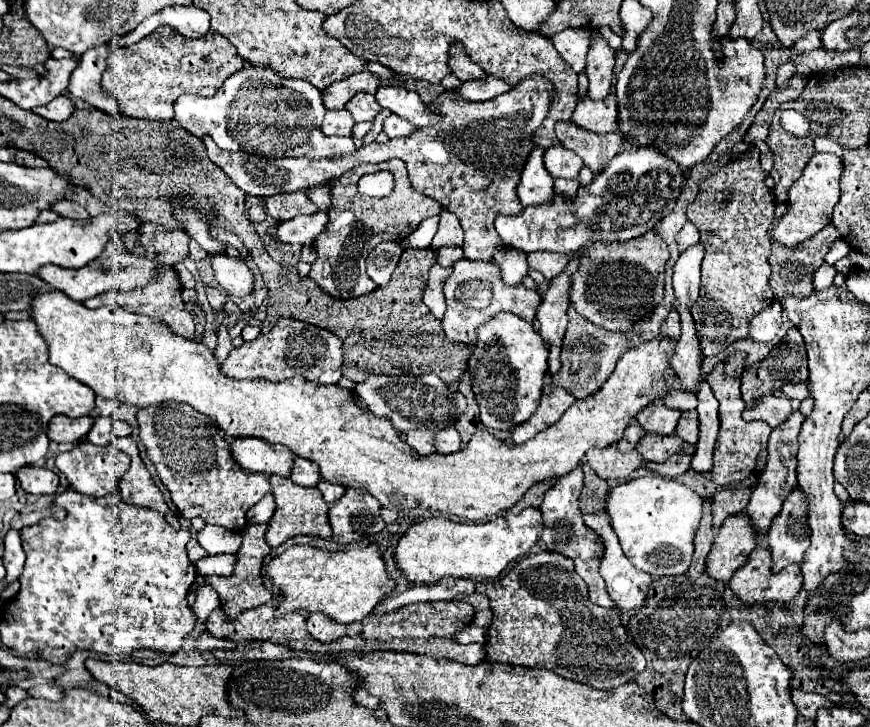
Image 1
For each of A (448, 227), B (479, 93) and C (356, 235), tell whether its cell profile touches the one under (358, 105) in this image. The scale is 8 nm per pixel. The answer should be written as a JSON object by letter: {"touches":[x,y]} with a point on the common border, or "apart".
{"A":"apart","B":"apart","C":"apart"}

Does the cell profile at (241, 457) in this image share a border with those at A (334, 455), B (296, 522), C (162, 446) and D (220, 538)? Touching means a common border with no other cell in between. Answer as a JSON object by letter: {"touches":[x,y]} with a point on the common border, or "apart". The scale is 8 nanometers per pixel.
{"A":{"touches":[266,440]},"B":{"touches":[279,475]},"C":{"touches":[238,465]},"D":"apart"}

